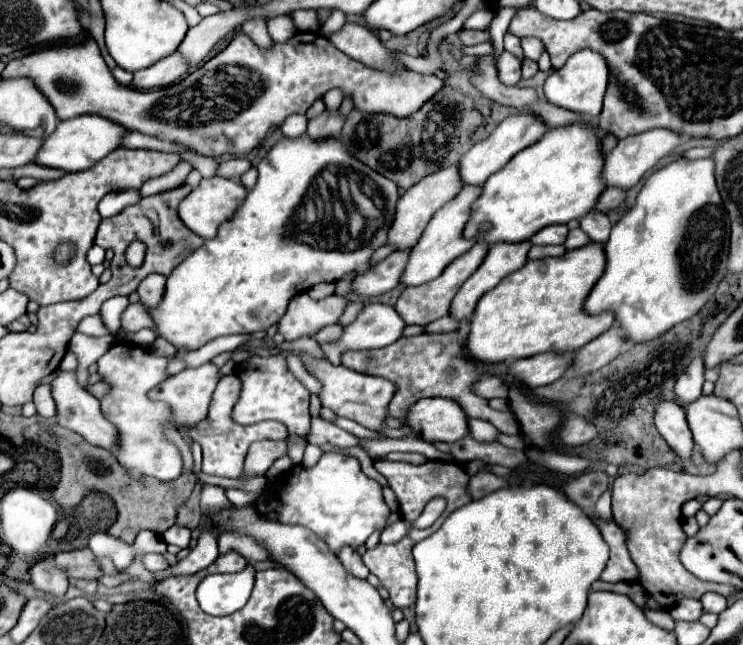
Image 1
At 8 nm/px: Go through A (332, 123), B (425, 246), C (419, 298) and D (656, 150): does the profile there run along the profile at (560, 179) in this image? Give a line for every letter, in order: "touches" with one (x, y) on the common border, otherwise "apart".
A: apart
B: touches (468, 218)
C: touches (482, 243)
D: touches (600, 172)

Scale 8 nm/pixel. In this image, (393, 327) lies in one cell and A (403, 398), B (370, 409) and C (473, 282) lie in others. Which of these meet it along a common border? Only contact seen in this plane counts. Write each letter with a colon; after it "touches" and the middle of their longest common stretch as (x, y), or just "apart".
A: touches (369, 349)
B: touches (331, 362)
C: apart

